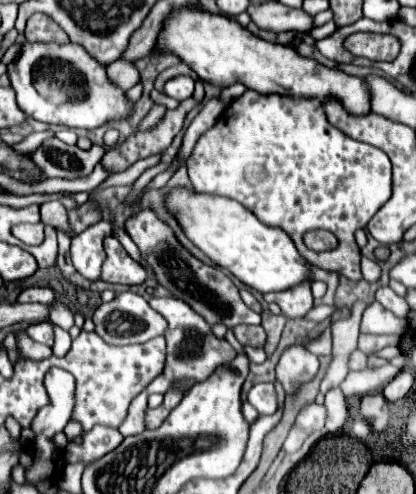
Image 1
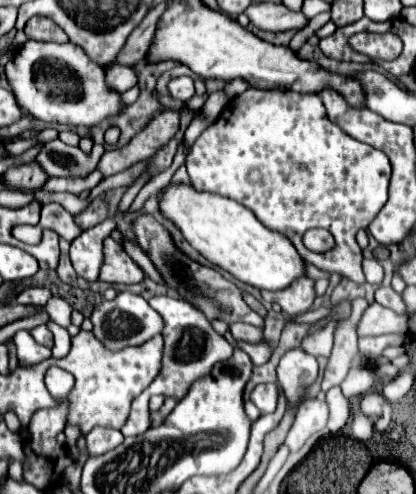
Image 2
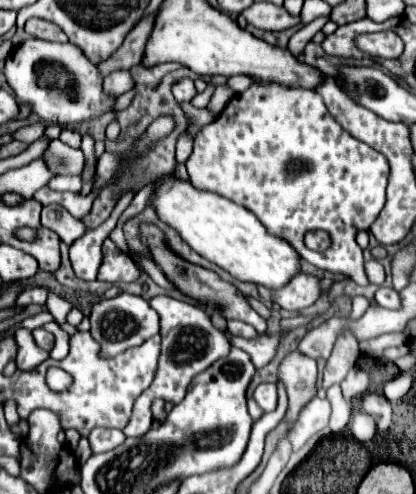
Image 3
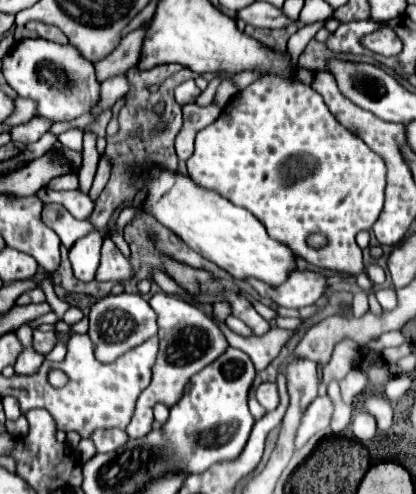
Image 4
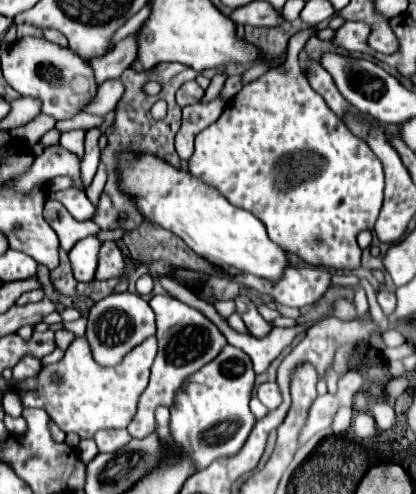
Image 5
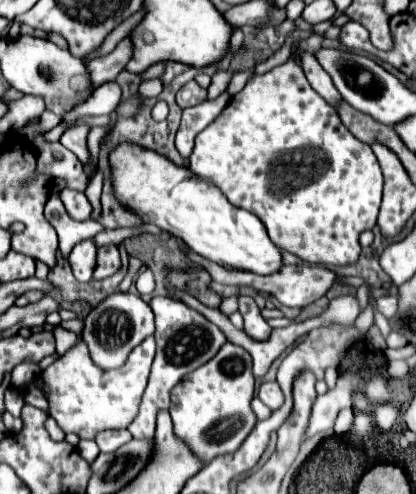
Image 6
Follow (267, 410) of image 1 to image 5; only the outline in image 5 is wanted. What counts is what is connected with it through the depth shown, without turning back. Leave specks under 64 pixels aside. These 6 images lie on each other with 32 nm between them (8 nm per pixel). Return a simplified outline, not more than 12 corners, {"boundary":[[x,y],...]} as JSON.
{"boundary":[[276,382],[258,386],[258,400],[274,410],[280,406]]}

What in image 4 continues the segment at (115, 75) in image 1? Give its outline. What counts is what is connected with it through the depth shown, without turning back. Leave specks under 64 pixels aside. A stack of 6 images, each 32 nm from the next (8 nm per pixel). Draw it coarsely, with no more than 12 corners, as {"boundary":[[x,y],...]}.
{"boundary":[[126,74],[102,82],[100,110],[114,106],[128,92]]}

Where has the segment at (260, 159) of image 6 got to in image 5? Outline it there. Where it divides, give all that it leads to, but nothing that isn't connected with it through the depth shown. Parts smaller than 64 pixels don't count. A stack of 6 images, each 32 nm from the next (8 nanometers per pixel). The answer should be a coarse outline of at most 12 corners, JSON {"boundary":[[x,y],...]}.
{"boundary":[[298,66],[246,84],[188,172],[304,262],[358,270],[380,158]]}

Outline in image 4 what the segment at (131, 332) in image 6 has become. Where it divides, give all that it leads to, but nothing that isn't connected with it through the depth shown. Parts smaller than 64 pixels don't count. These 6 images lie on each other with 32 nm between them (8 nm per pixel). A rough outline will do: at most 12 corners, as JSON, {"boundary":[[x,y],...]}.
{"boundary":[[122,292],[90,310],[98,360],[116,360],[158,334],[140,294]]}

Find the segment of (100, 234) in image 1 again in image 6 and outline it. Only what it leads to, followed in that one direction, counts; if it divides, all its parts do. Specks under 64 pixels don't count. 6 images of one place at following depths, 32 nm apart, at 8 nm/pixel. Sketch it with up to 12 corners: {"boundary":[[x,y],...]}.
{"boundary":[[92,238],[72,248],[68,260],[78,282],[90,282],[98,246]]}

